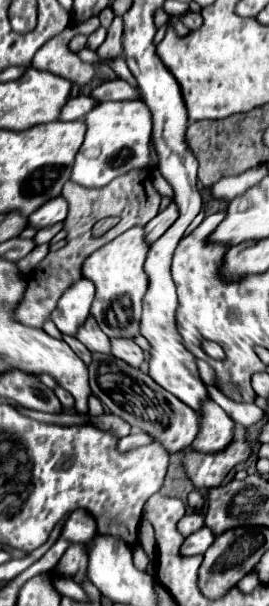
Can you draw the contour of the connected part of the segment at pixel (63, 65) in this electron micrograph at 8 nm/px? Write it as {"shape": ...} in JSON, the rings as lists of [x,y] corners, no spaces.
{"shape":[[[97,16],[86,20],[86,22],[68,24],[64,32],[50,38],[46,42],[46,46],[42,46],[38,50],[38,54],[34,54],[32,66],[38,68],[38,70],[48,70],[48,72],[54,72],[58,76],[64,76],[64,78],[72,80],[74,92],[78,92],[80,86],[88,84],[94,78],[94,66],[84,64],[74,52],[70,52],[68,42],[72,40],[74,34],[90,34],[98,26],[100,24],[98,24]]]}

